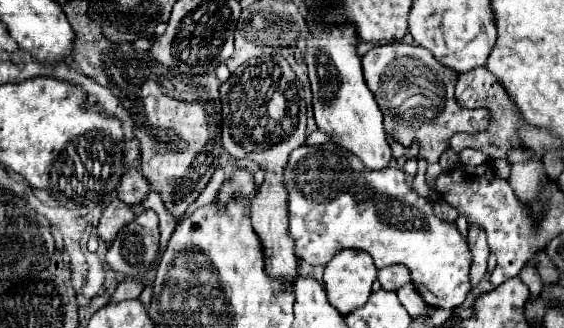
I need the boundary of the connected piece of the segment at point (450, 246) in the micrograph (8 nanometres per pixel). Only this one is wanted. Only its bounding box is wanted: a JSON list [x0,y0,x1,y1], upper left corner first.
[285,143,471,309]

